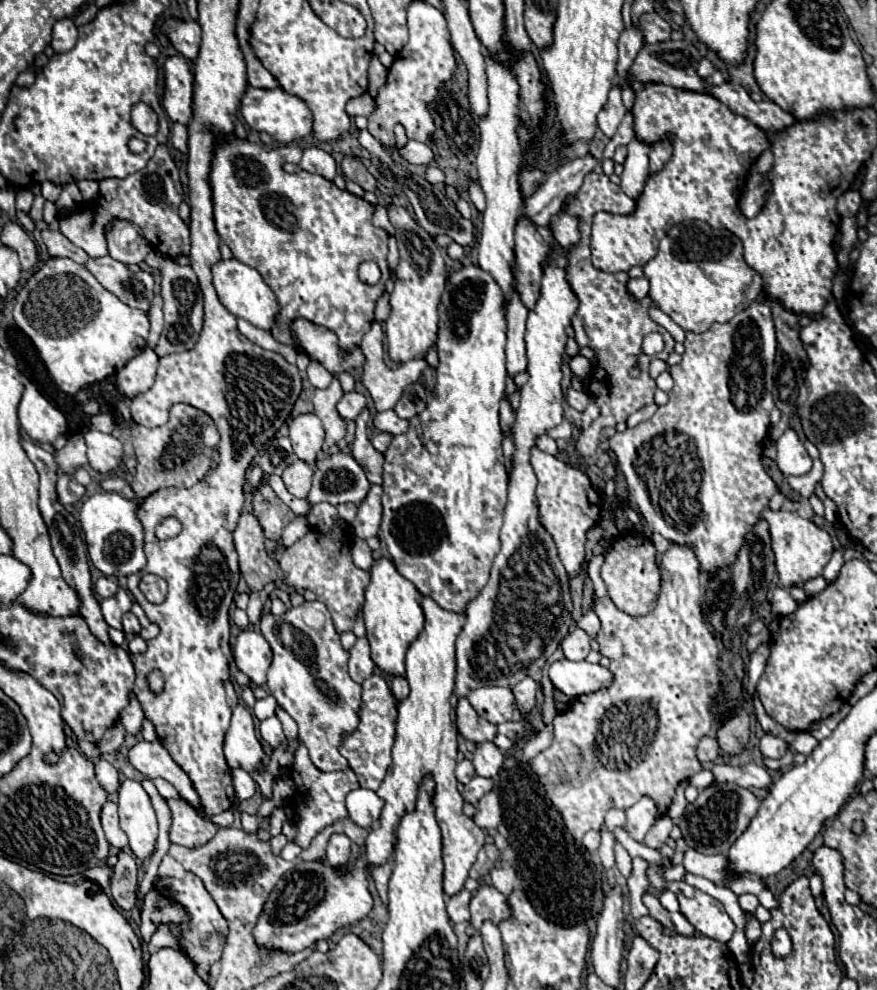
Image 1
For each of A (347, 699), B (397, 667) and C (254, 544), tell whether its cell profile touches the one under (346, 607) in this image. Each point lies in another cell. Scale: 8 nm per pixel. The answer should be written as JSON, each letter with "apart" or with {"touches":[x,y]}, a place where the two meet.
{"A":{"touches":[329,614]},"B":{"touches":[364,592]},"C":{"touches":[278,565]}}

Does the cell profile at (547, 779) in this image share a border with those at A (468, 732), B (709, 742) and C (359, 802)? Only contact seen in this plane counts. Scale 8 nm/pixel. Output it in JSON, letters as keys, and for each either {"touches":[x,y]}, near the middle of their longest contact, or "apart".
{"A":"apart","B":{"touches":[696,748]},"C":"apart"}

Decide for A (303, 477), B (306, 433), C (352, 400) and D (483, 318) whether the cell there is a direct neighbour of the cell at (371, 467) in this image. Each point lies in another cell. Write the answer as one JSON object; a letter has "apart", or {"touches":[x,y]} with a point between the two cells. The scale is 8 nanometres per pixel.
{"A":"apart","B":"apart","C":{"touches":[360,412]},"D":{"touches":[382,469]}}

